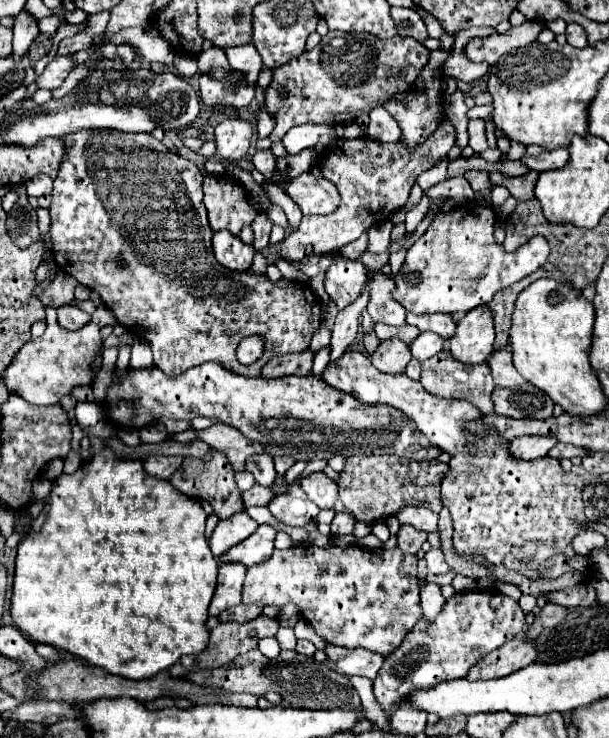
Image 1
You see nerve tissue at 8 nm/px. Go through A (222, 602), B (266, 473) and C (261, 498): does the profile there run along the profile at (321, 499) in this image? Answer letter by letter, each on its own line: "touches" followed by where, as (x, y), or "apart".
A: apart
B: apart
C: apart

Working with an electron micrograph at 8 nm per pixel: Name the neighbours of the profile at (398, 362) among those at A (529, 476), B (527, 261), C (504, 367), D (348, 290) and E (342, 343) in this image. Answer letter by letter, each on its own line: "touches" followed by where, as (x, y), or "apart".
A: touches (381, 370)
B: apart
C: apart
D: apart
E: apart

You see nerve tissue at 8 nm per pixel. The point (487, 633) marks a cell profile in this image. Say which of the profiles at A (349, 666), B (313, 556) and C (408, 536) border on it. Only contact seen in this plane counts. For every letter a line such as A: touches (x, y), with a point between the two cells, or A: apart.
A: touches (379, 668)
B: touches (404, 637)
C: apart

